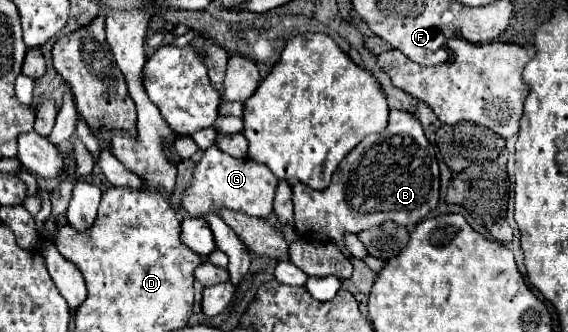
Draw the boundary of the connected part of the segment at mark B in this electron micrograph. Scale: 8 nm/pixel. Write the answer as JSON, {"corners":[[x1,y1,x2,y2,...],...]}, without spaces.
{"corners":[[390,110,388,126,380,134,370,134,358,144,338,166,332,176,332,182,326,190,314,190,302,182,292,186,294,192,294,228,298,238,308,242,334,242,344,244,346,234,360,234,370,226,380,226,386,220,392,220,400,226,418,224,426,214,430,214,438,204,440,176,438,160,432,144,424,136,424,130,418,118,406,110]]}

